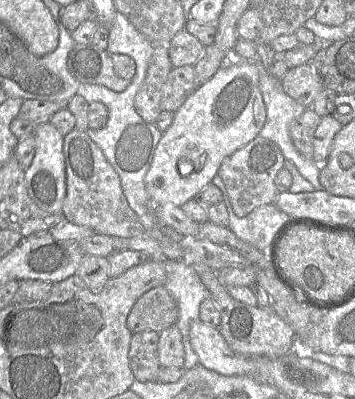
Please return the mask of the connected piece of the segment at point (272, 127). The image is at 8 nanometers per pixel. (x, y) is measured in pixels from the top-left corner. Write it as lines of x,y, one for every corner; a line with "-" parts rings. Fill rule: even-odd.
256,61
254,63
257,65
259,70
259,88
266,107
266,121
259,133
259,136
276,143
285,159
290,160
296,166
300,174
307,179
316,190
324,190
319,180
320,164
305,158
296,149
290,137
290,125
292,121
301,116
306,110
306,107
288,96
282,87
281,80
266,73
260,61

